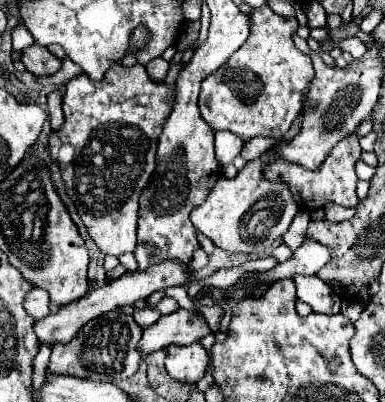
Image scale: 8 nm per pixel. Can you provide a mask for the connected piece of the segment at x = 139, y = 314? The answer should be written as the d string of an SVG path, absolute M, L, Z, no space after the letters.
M144 308L144 310L134 310L134 322L142 328L152 326L160 318L160 312L154 308Z

